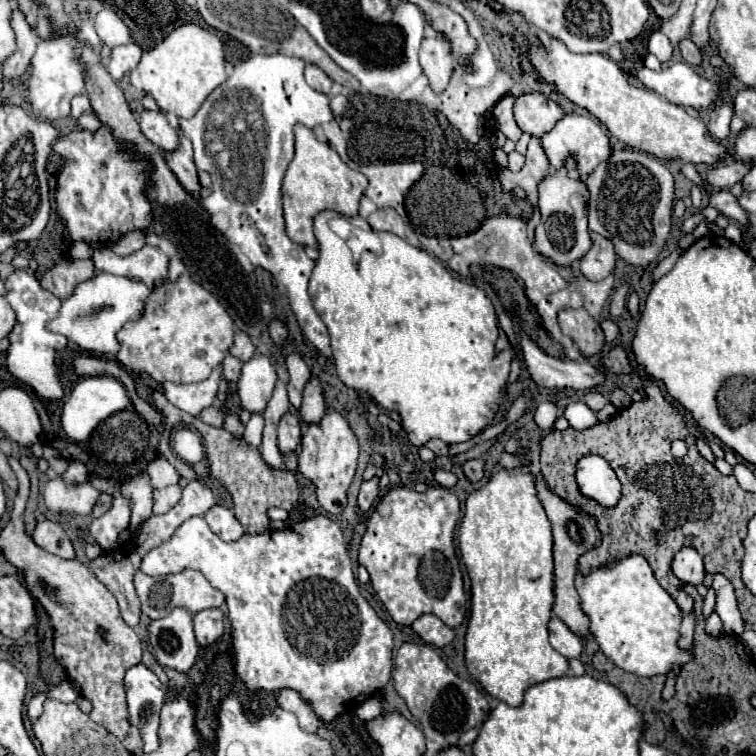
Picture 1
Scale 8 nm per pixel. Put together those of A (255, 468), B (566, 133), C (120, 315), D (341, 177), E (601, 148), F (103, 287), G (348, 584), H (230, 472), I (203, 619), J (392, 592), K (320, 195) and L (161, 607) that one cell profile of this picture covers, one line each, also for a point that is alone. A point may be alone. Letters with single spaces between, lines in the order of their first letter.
A H
B E
C F
D K
G
I
J
L

